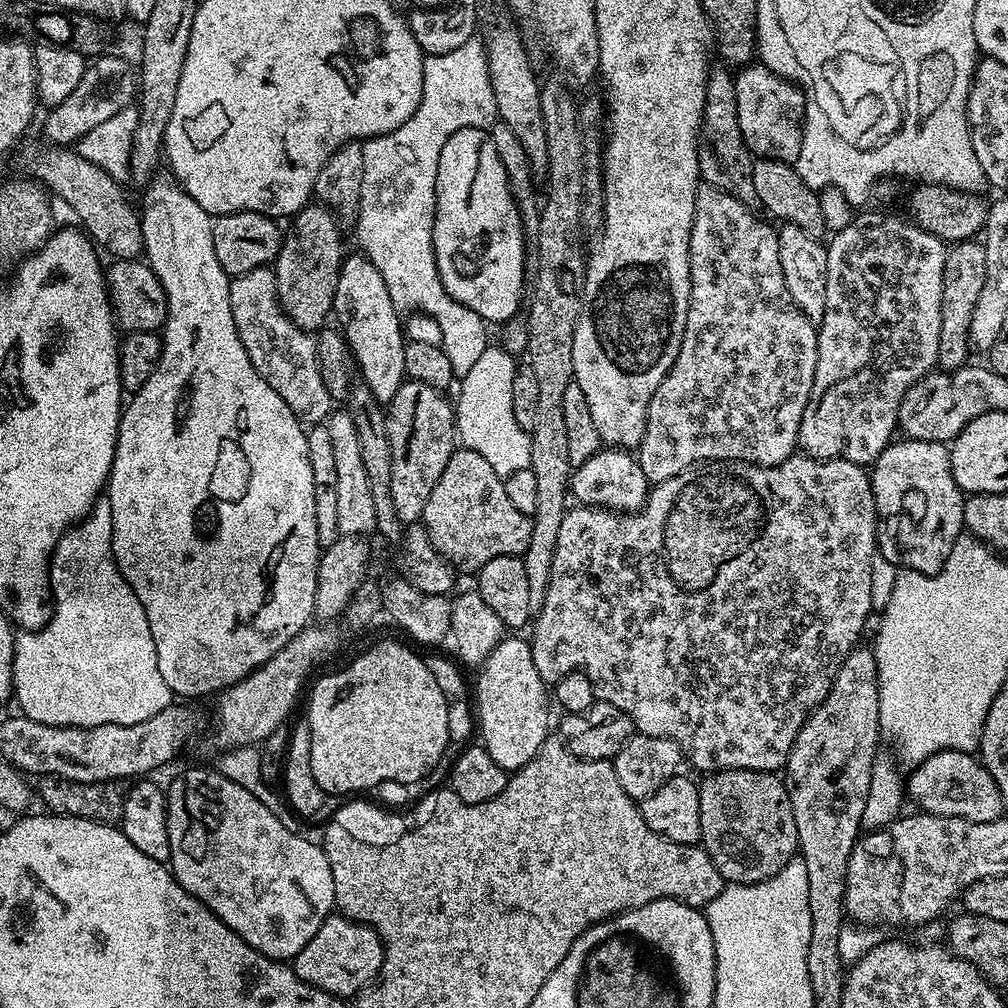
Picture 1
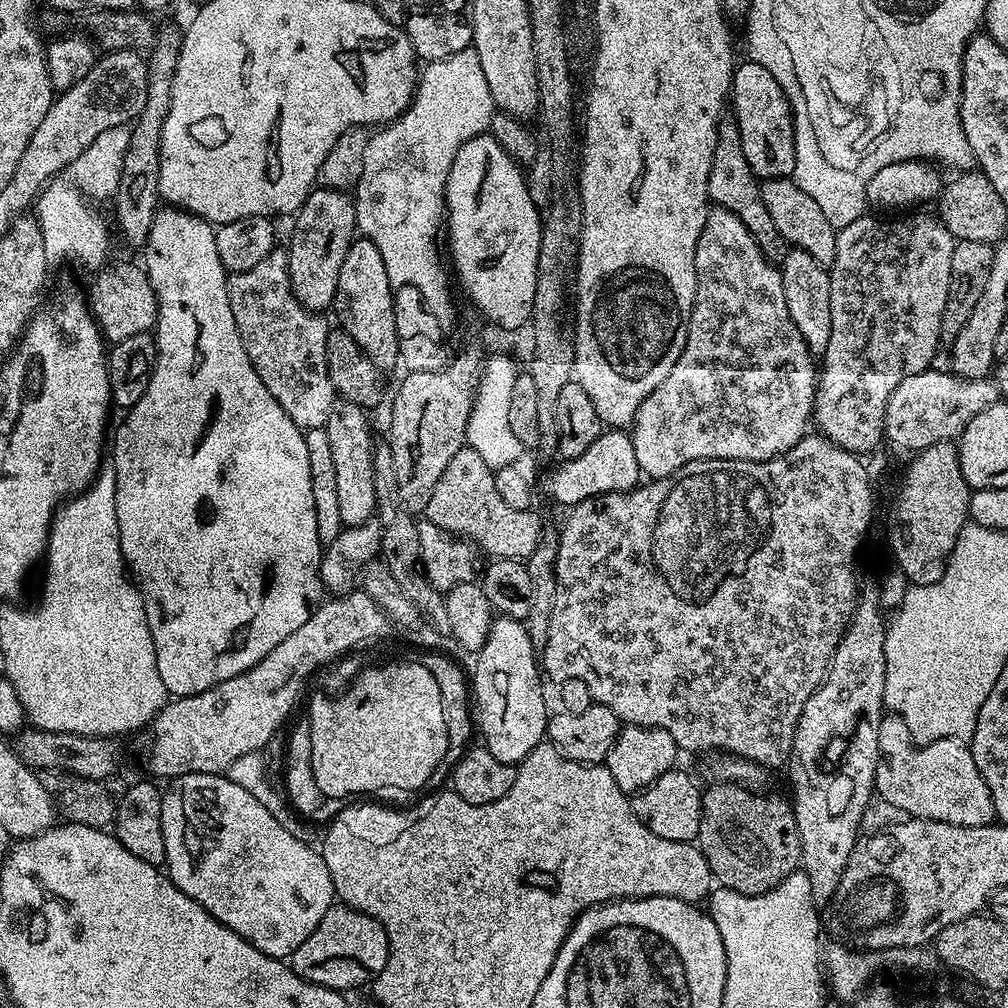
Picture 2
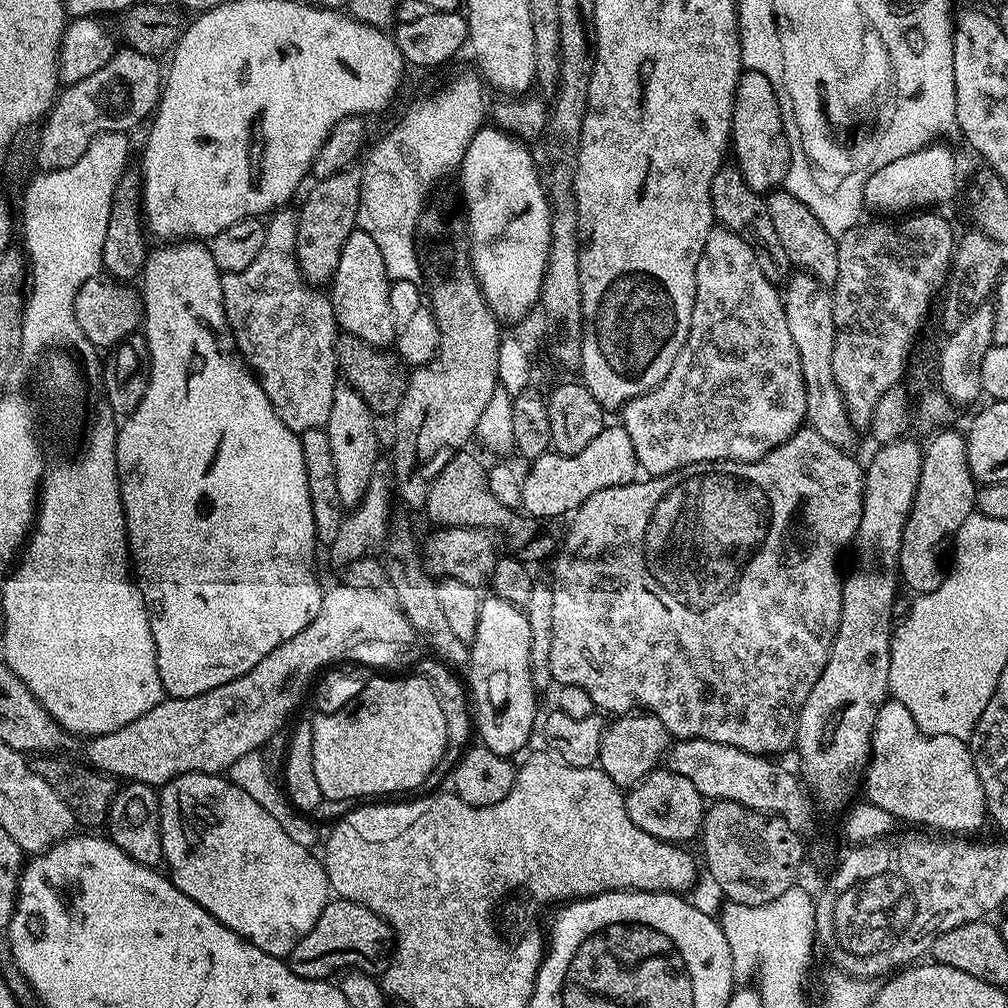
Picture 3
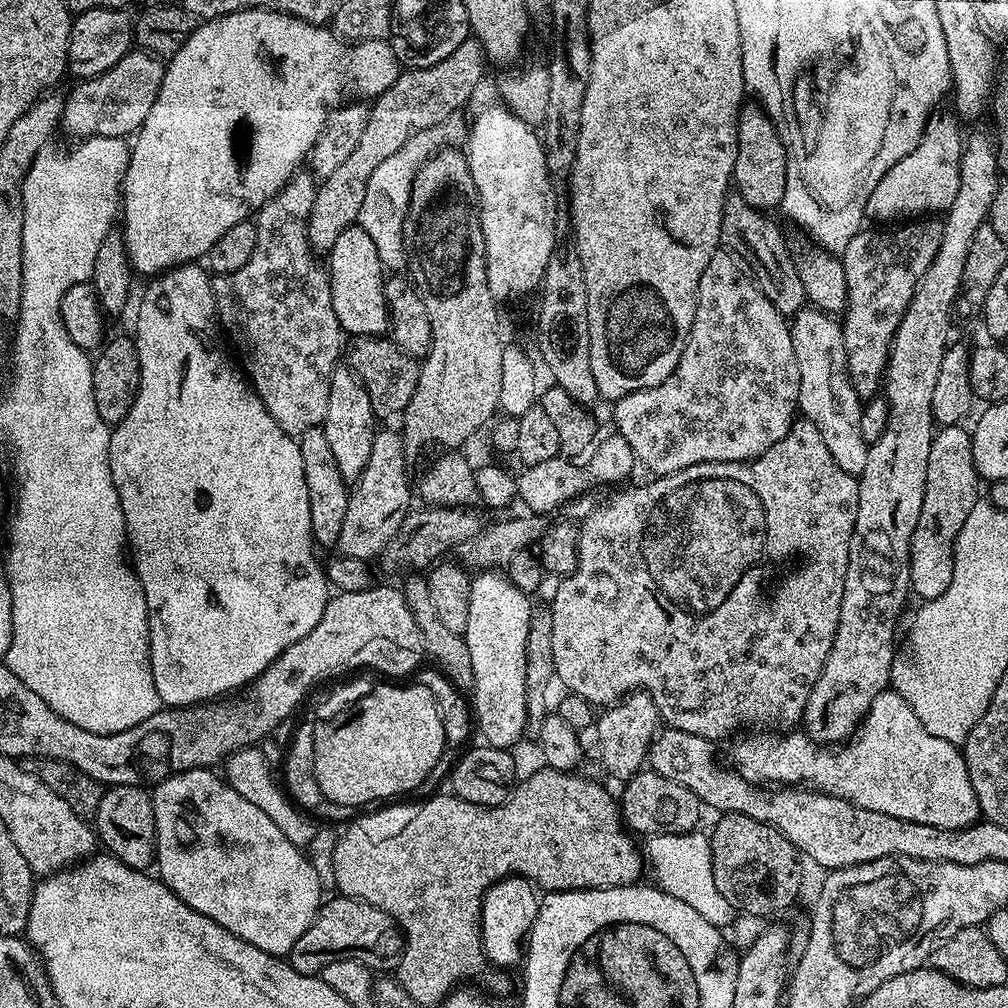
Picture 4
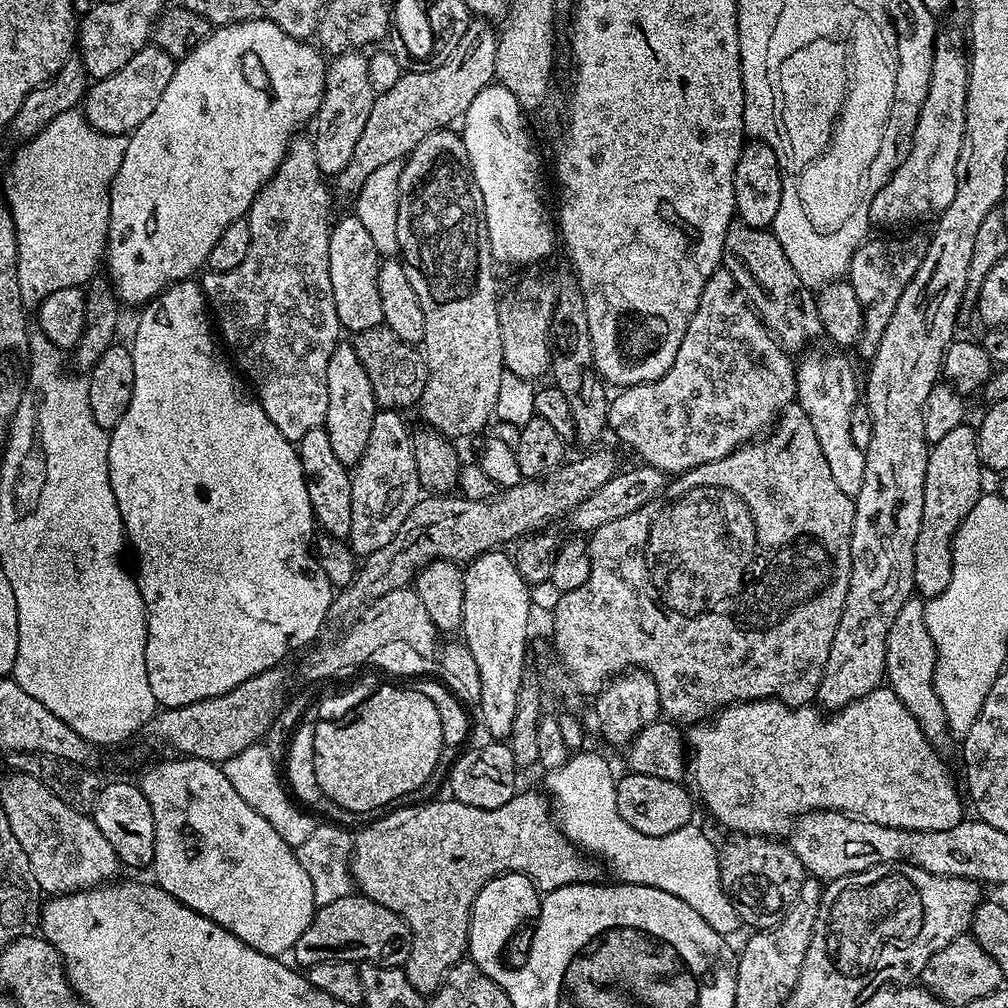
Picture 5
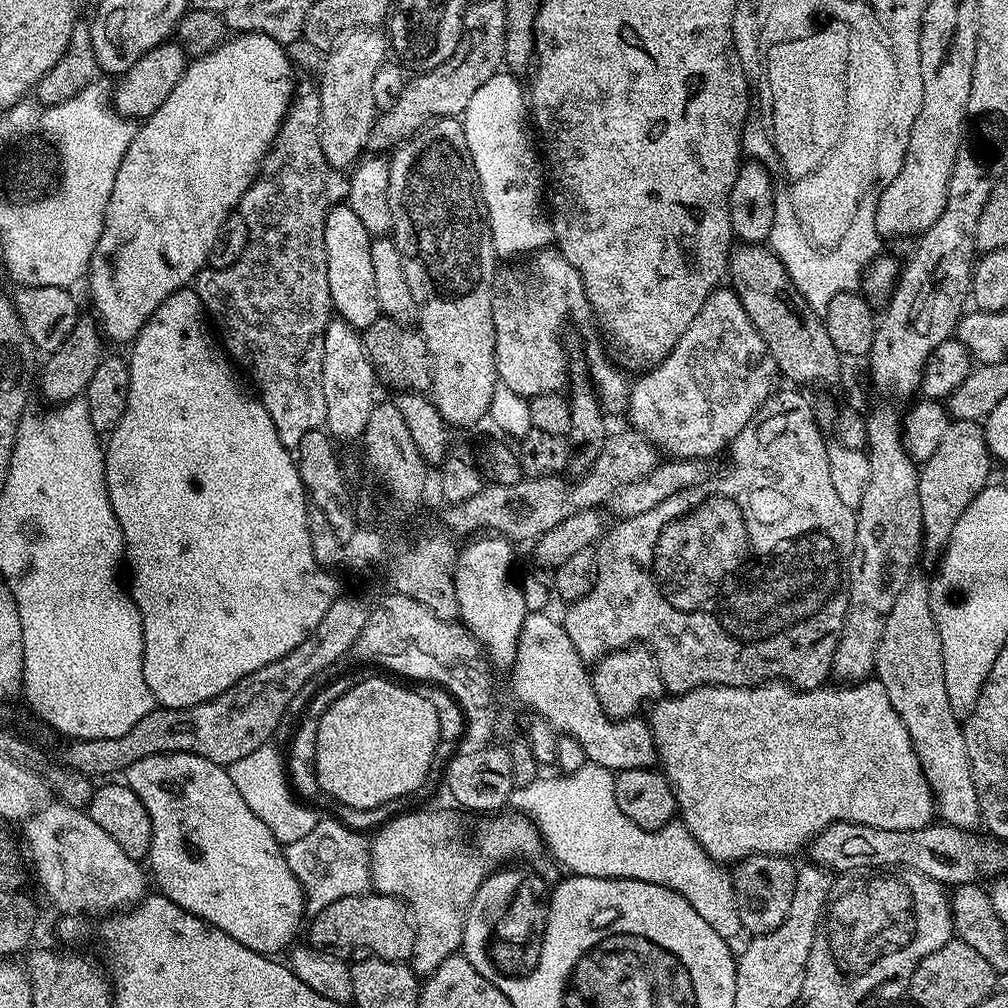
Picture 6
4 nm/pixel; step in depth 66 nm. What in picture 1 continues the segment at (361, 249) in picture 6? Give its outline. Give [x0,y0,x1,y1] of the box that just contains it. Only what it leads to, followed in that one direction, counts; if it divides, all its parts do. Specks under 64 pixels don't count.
[334,254,406,405]

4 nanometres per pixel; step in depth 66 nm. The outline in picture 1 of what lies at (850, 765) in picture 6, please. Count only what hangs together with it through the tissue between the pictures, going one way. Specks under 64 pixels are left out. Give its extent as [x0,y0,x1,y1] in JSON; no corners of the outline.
[906,752,1006,822]

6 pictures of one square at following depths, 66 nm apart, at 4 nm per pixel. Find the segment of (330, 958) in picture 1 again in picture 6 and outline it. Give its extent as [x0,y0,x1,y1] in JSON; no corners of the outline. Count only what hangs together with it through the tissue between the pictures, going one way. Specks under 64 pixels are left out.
[307,890,416,962]

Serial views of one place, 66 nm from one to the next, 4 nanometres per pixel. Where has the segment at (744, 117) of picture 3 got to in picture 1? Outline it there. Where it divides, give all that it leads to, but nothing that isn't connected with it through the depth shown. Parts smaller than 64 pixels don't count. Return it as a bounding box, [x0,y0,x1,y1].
[734,62,804,165]

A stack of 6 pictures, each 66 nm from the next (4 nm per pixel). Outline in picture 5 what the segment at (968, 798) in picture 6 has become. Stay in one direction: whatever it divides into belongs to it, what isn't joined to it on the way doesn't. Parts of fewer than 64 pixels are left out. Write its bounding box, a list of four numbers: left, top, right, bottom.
[886,598,950,746]

